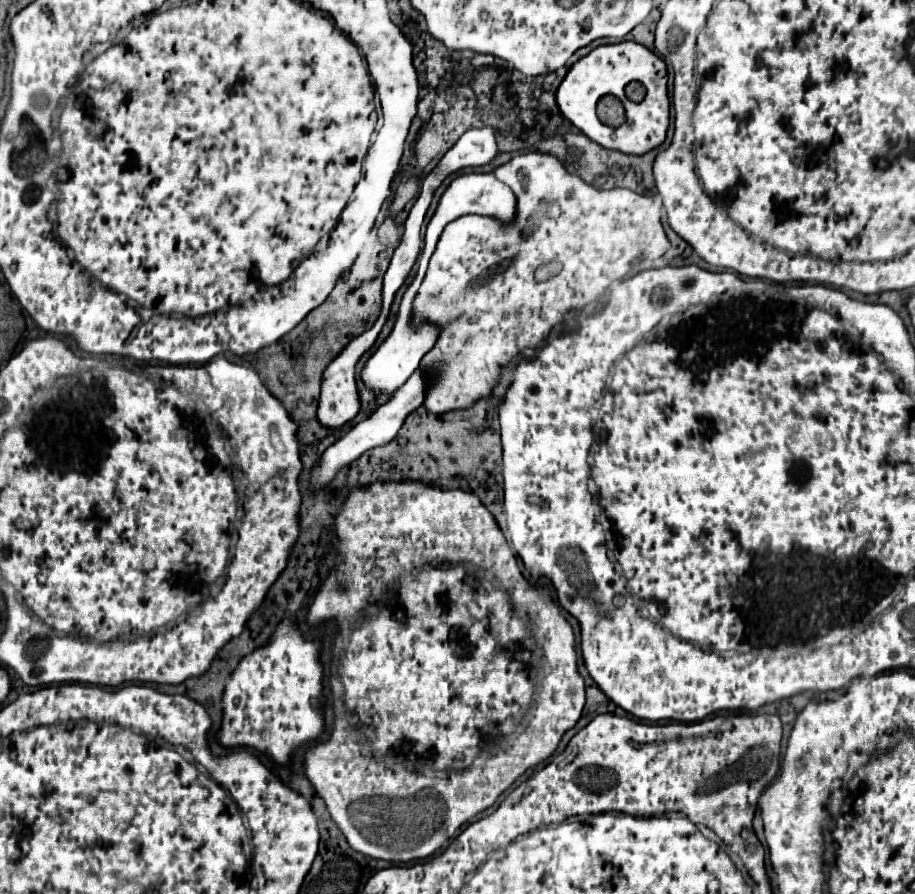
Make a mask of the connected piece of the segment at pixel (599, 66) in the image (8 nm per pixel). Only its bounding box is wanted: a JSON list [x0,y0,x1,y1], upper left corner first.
[556,42,670,154]

